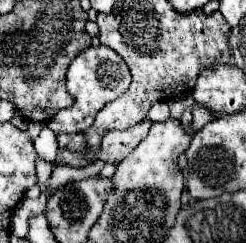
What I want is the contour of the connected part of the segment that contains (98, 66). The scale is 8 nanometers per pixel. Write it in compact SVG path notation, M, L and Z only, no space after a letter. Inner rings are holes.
M89 45L85 51L81 51L77 57L73 57L69 69L67 69L67 93L75 99L71 107L61 109L49 123L57 135L59 133L83 133L89 125L93 125L95 115L113 99L117 99L131 83L131 73L125 65L125 61L109 47Z

